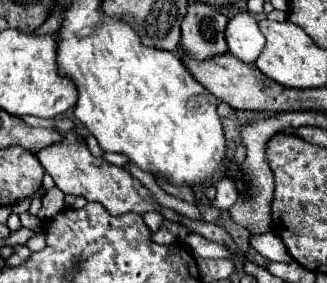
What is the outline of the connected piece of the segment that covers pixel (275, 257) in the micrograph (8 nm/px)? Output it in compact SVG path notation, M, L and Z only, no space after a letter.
M263 233L263 235L249 235L249 243L255 251L259 251L259 255L263 255L265 259L271 261L281 261L281 263L291 263L291 255L287 253L283 241L273 233Z

